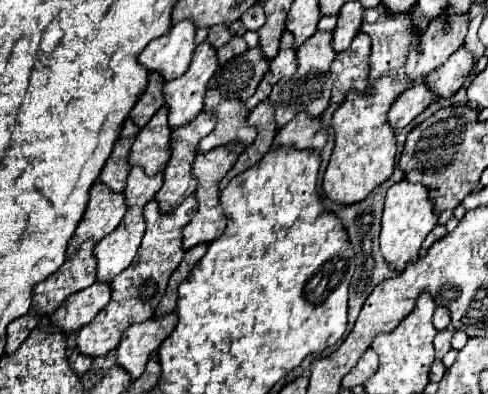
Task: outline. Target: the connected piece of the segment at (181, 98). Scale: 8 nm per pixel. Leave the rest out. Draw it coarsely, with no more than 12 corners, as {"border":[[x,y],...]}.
{"border":[[197,45],[187,73],[163,85],[171,129],[203,111],[217,53]]}

